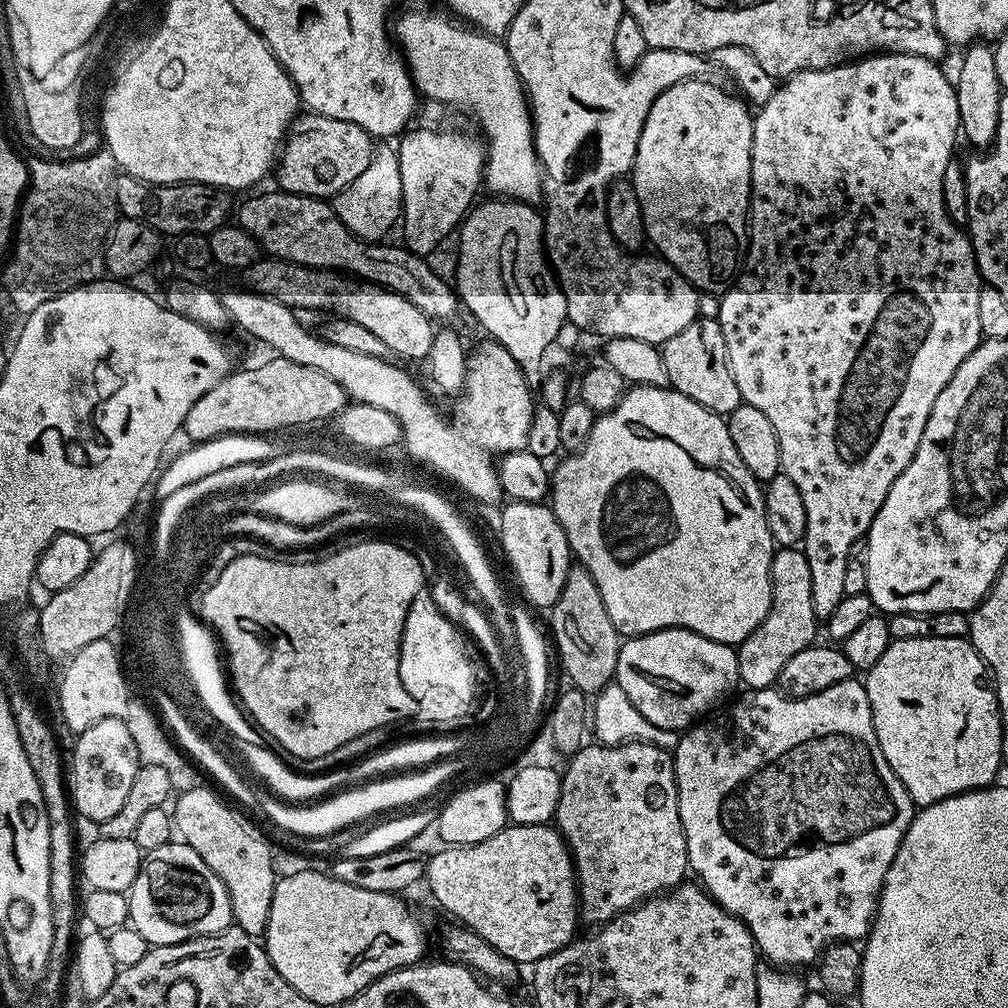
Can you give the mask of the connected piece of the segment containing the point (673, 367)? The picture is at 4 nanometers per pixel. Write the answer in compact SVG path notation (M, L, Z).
M701 315L686 330L674 334L665 344L659 345L662 362L666 362L666 374L671 387L686 394L698 406L717 412L719 416L728 417L742 403L738 394L738 385L734 383L734 374L730 374L726 338L722 334L719 319L711 320Z

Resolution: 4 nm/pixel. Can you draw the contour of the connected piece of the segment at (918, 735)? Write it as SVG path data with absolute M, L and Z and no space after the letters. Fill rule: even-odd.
M937 636L893 640L891 646L886 650L886 654L882 654L882 658L878 658L878 662L874 662L874 666L867 669L866 676L868 676L868 680L865 679L863 685L868 692L874 734L878 734L878 746L882 746L882 754L885 756L886 762L890 762L890 770L894 770L894 774L898 774L898 782L902 782L902 786L906 786L913 805L925 808L951 796L957 796L963 792L973 792L997 783L996 775L1000 772L1000 763L1005 759L1002 754L1004 735L1000 725L1000 704L996 701L993 685L986 679L984 659L976 653L976 647L972 645L971 640L967 638L938 638Z

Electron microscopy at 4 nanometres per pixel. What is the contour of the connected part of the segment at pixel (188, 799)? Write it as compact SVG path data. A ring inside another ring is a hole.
M188 788L180 797L178 796L175 797L177 800L176 812L174 808L174 828L179 839L191 846L194 854L198 854L198 858L202 858L202 862L206 862L206 866L210 866L210 870L218 874L222 886L226 886L235 927L246 930L246 934L251 936L263 937L264 927L267 926L270 918L270 902L274 898L278 879L276 864L272 861L274 848L266 832L263 832L250 817L243 816L248 814L241 811L239 807L231 808L232 804L227 799L219 800L208 788Z

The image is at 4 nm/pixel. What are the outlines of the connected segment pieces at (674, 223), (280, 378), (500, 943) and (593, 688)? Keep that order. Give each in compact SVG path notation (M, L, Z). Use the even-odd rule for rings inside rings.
M711 79L683 80L666 89L650 106L650 114L642 126L642 134L638 138L636 160L632 164L630 179L638 194L638 202L642 202L644 215L644 231L650 244L657 248L663 259L673 264L697 290L704 294L723 294L732 287L742 268L742 257L746 252L746 241L750 231L750 201L752 199L752 121L753 113L749 105L739 95L731 96L724 88L712 84Z
M273 355L271 359L266 361L265 364L256 364L253 368L244 368L241 372L233 370L229 372L226 378L222 378L218 382L218 386L214 386L214 390L206 390L206 394L202 394L202 398L198 398L198 402L194 402L194 406L190 406L190 410L184 419L183 435L188 435L189 441L199 442L201 440L213 440L219 436L229 436L232 432L248 432L252 436L276 434L279 433L276 432L279 428L296 428L299 424L320 424L323 420L331 421L349 403L348 395L344 392L342 386L338 386L338 382L334 382L334 378L322 374L322 370L314 370L314 366L302 366L302 362L290 362L278 355Z
M509 823L498 834L486 838L486 842L444 846L439 850L441 852L434 853L432 857L429 855L426 860L426 884L428 880L428 888L432 891L433 898L436 899L454 919L456 919L453 921L459 922L463 927L469 928L471 932L476 932L482 938L486 938L486 942L490 942L490 946L494 946L494 950L506 954L506 958L510 958L516 964L521 966L532 966L535 965L536 961L546 958L550 954L554 954L558 950L562 950L566 945L572 943L574 937L577 935L576 920L578 924L578 885L576 883L576 865L572 862L572 854L568 850L568 843L564 841L564 837L560 835L559 831L557 831L551 823Z
M569 568L566 586L558 602L552 605L550 615L552 636L556 639L560 664L568 675L568 684L585 694L598 694L613 683L622 637L614 622L610 622L610 614L606 614L606 606L602 606L602 594L598 594L598 586L585 568Z

